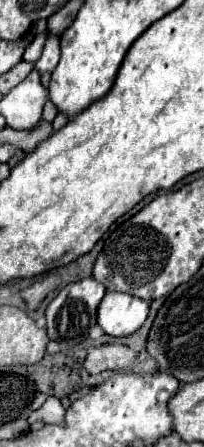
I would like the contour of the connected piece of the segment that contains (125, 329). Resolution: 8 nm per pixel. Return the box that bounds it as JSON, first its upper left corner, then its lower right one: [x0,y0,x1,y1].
[98,292,148,336]

